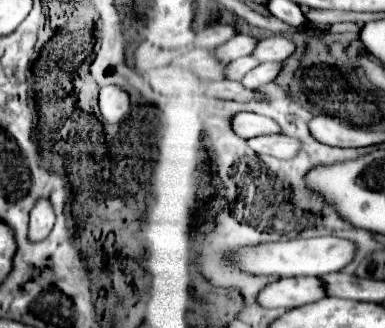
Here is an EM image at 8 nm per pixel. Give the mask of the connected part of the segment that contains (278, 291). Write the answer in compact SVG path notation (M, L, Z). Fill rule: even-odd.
M282 278L266 286L258 302L264 308L296 308L326 298L326 288L320 278Z

